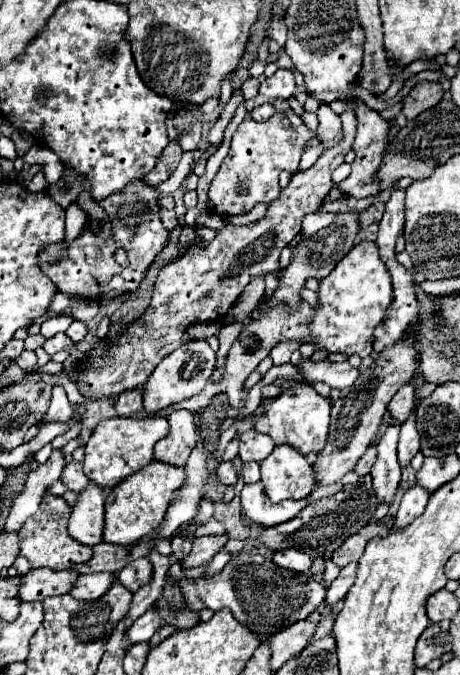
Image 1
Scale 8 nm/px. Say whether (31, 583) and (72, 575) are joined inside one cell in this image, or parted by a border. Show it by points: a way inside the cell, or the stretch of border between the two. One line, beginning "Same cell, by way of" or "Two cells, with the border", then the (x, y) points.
Same cell, by way of (42, 584)

